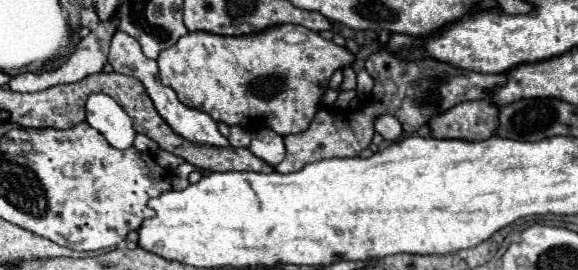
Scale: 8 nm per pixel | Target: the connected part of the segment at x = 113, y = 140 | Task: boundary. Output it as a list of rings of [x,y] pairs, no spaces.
[[[105,93],[91,95],[87,99],[87,123],[105,135],[109,145],[117,149],[129,149],[135,139],[131,117]]]

